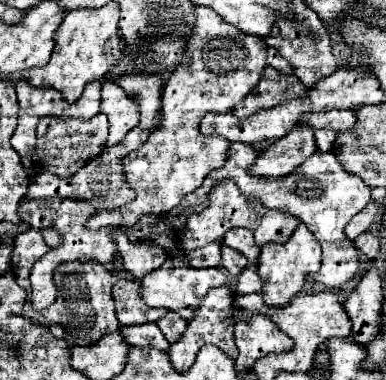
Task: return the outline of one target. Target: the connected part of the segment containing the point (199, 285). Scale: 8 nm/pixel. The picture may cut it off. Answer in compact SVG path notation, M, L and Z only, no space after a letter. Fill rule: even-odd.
M168 258L158 270L150 272L140 280L142 284L142 298L148 306L164 306L172 312L180 314L184 320L194 318L194 310L198 308L198 302L206 298L206 294L212 288L218 286L230 286L230 278L220 268L192 268L188 264L180 264L178 260Z

